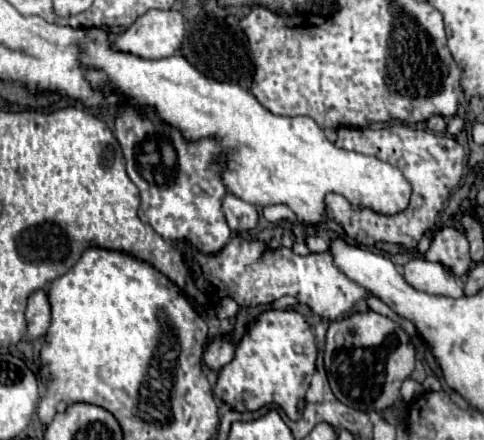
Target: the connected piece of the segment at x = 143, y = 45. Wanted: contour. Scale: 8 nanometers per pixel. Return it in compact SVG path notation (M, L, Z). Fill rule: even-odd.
M152 9L118 35L112 41L112 49L132 53L142 59L162 59L174 55L182 39L184 21L180 11Z

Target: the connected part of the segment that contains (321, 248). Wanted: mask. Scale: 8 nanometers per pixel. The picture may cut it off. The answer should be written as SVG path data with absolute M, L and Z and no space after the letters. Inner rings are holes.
M308 235L306 237L306 244L310 252L314 253L328 252L330 248L329 241L316 235Z

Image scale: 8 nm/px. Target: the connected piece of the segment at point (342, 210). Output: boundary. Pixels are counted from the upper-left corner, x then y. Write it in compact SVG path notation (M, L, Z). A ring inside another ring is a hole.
M394 125L394 127L388 127L388 129L368 129L368 127L364 127L364 129L352 129L352 127L340 127L338 129L336 145L344 147L348 151L358 151L358 153L364 153L364 155L374 155L374 157L378 157L378 159L382 159L382 161L398 167L404 173L404 177L412 183L412 199L410 199L408 209L404 209L402 213L392 215L392 217L378 215L378 213L374 213L370 209L354 207L354 205L350 205L340 195L326 195L328 217L334 219L336 223L340 223L344 227L346 235L352 237L360 247L374 245L376 241L386 241L386 243L398 243L398 245L402 245L406 249L414 249L416 243L420 241L420 237L428 229L434 229L438 213L444 207L444 201L450 197L452 187L456 187L460 183L460 177L462 177L462 171L464 171L464 149L458 145L458 141L454 137L436 135L432 131L414 131L414 129L406 127L406 125Z

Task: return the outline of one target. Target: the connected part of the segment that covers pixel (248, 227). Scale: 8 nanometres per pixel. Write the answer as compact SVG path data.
M228 193L224 203L222 203L228 227L232 229L232 233L240 235L246 231L252 231L258 225L258 211L254 205L242 201L240 197Z

